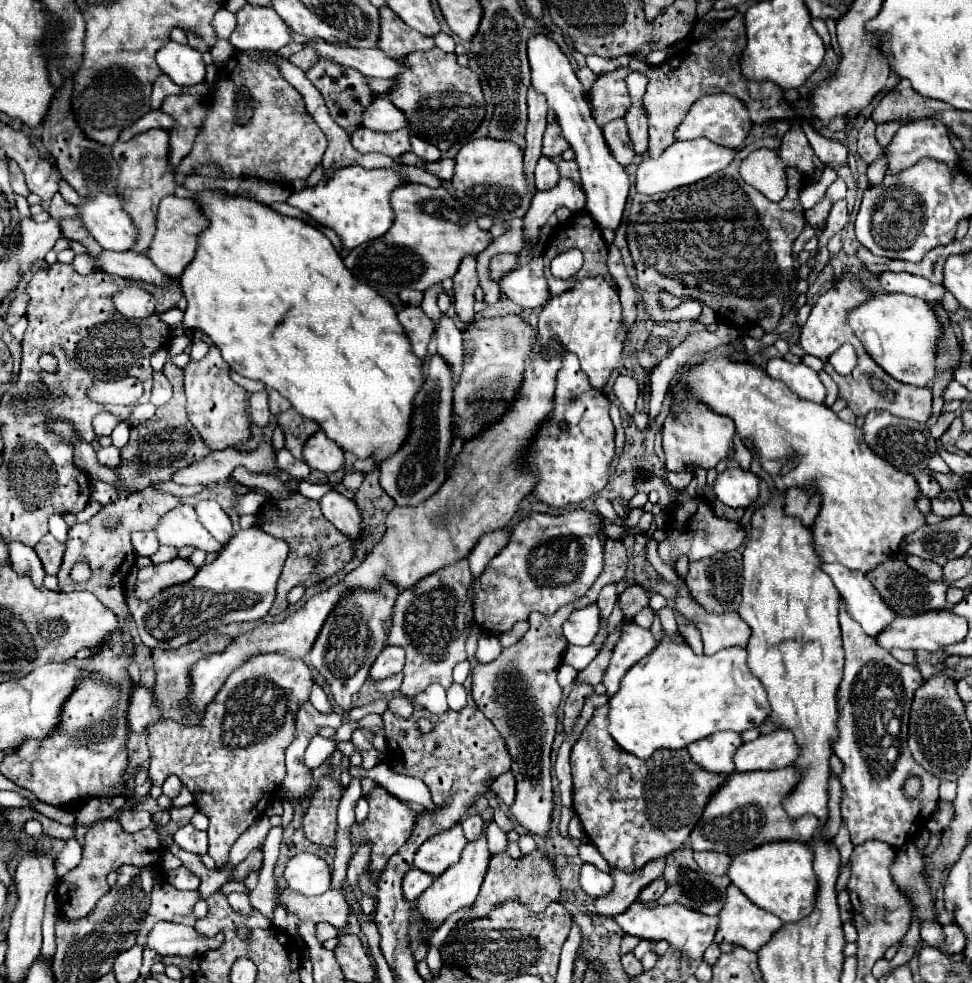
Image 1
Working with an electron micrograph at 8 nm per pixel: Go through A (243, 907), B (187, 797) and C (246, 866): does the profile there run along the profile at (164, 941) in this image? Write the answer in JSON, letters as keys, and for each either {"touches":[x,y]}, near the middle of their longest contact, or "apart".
{"A":"apart","B":"apart","C":"apart"}

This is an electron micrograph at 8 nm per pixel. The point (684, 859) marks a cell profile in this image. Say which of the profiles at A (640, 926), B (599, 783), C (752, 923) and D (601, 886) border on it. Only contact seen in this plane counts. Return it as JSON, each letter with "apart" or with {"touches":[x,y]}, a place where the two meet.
{"A":{"touches":[686,908]},"B":{"touches":[678,849]},"C":{"touches":[725,899]},"D":"apart"}

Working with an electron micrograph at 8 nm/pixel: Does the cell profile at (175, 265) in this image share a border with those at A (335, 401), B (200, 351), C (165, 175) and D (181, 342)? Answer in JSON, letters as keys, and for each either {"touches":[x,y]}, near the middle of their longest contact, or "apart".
{"A":{"touches":[200,235]},"B":"apart","C":{"touches":[156,220]},"D":"apart"}

